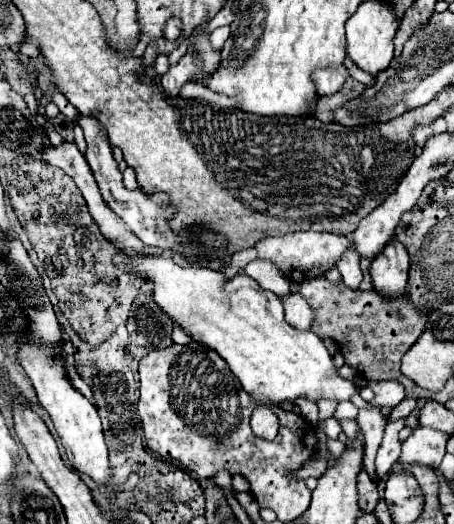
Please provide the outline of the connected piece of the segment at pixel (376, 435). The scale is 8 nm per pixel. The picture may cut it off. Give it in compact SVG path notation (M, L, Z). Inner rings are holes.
M363 409L359 411L357 415L357 425L363 433L363 439L365 439L365 457L363 457L363 463L365 463L365 469L367 473L371 475L373 481L377 481L375 477L375 453L381 445L381 439L383 439L383 433L385 433L385 417L377 411L377 409Z

